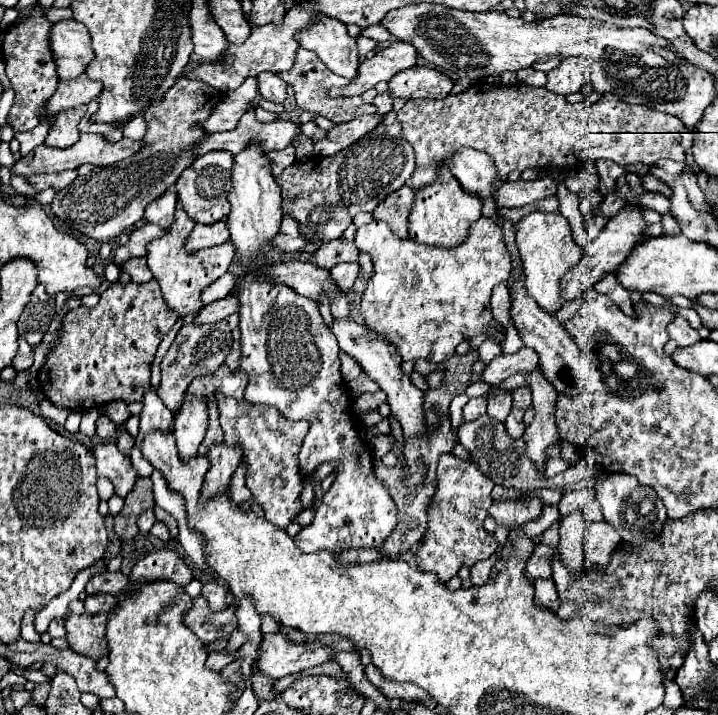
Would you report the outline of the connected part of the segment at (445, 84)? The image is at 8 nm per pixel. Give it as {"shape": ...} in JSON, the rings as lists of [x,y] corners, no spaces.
{"shape":[[[410,67],[408,71],[400,71],[396,73],[390,81],[382,81],[375,87],[378,94],[388,90],[392,99],[414,99],[414,97],[426,97],[426,99],[444,99],[450,95],[454,83],[452,79],[448,79],[444,73],[430,69],[430,67]]]}

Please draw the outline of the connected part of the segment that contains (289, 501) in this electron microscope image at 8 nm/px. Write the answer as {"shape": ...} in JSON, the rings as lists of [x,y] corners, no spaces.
{"shape":[[[216,393],[220,409],[220,425],[226,445],[242,445],[248,461],[246,487],[254,501],[264,509],[264,517],[276,527],[286,527],[304,509],[300,503],[304,477],[298,467],[298,453],[308,433],[308,421],[290,421],[276,409],[266,405],[252,405],[246,399],[232,399]]]}

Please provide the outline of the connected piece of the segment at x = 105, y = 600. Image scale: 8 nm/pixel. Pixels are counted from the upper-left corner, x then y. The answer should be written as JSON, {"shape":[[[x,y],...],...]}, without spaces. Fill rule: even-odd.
{"shape":[[[98,593],[98,595],[88,595],[86,601],[86,613],[88,615],[98,615],[98,613],[108,613],[114,605],[116,605],[116,597],[112,595],[104,595],[104,593]]]}

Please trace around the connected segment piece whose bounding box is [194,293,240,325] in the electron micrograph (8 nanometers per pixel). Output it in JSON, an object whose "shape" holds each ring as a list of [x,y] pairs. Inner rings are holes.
{"shape":[[[230,293],[228,297],[224,297],[220,301],[214,301],[214,303],[206,305],[206,307],[202,307],[202,311],[200,311],[200,315],[196,317],[194,323],[198,323],[198,325],[216,323],[216,321],[222,321],[228,315],[236,313],[238,309],[240,309],[240,301],[238,301],[238,297],[234,293]]]}

